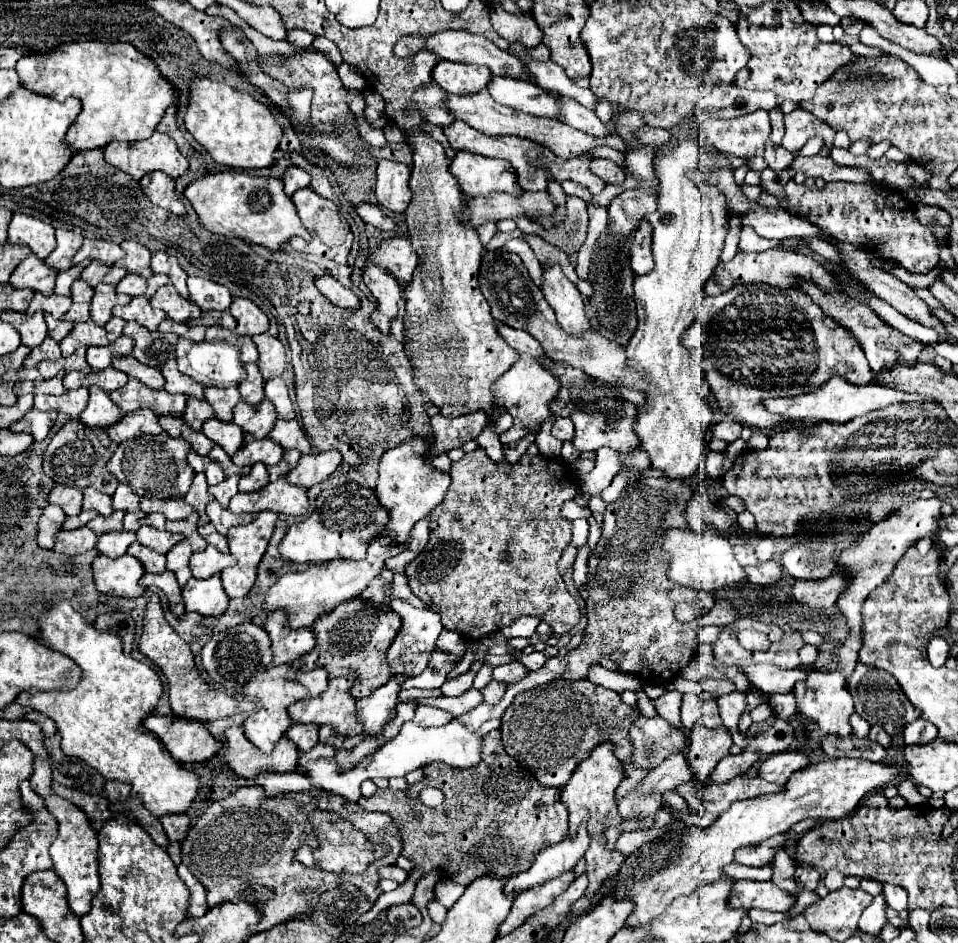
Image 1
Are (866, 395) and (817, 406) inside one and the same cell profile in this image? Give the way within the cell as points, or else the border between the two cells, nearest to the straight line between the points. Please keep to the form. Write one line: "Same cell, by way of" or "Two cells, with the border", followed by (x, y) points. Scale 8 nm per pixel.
Same cell, by way of (841, 406)

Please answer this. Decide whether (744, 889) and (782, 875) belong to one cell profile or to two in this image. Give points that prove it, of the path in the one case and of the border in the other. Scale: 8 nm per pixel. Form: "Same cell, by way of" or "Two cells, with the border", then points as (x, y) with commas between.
Two cells, with the border (770, 881), (773, 882), (775, 886), (778, 886), (781, 890), (786, 890), (796, 895)

